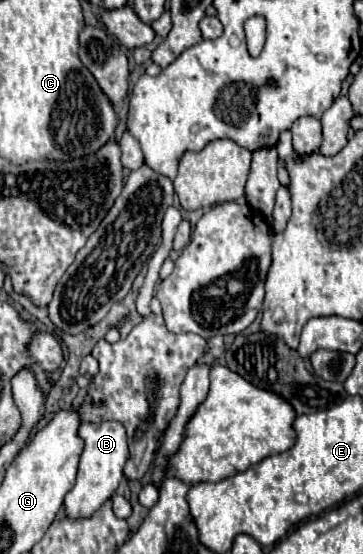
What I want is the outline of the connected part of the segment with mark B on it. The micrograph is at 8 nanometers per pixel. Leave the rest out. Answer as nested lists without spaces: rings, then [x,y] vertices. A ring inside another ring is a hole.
[[[103,421],[103,423],[83,423],[79,427],[79,435],[85,439],[85,449],[79,459],[79,473],[75,487],[65,497],[67,517],[83,517],[93,515],[117,489],[123,479],[123,467],[129,459],[127,447],[127,431],[119,421]]]

